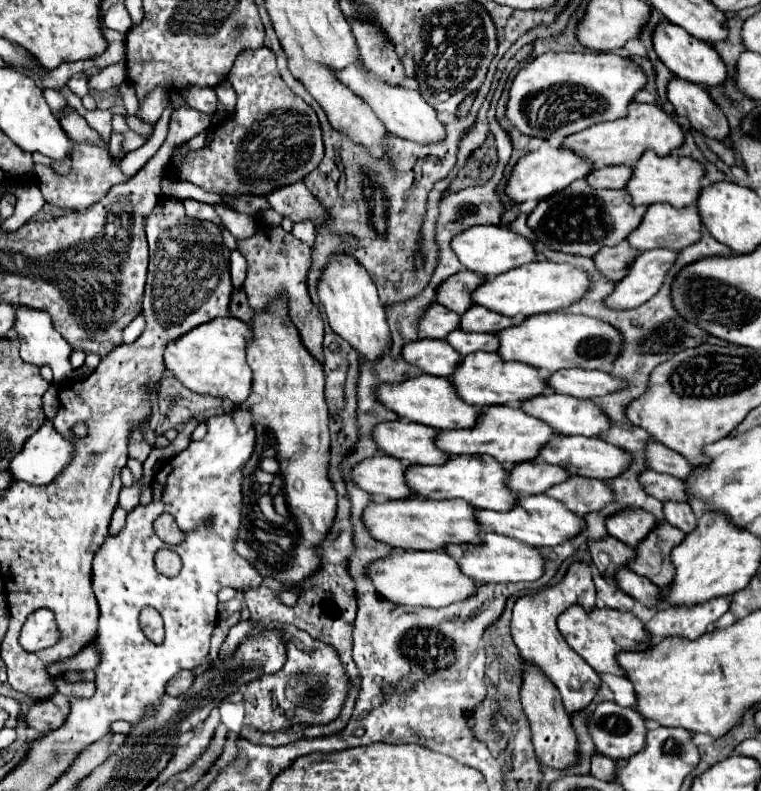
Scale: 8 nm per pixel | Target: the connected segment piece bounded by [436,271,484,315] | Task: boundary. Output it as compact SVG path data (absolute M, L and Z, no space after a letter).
M472 271L454 273L436 287L436 301L446 309L462 315L472 305L472 299L468 299L468 291L472 291L472 287L480 283L480 279L484 277Z

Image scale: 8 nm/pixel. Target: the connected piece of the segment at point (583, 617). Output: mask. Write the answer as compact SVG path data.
M570 605L558 617L558 629L564 635L566 643L576 653L580 653L596 673L624 675L624 671L616 663L616 653L640 651L650 645L650 635L644 631L642 621L636 619L630 611L618 611L618 609L606 609L606 607L602 607L602 609L594 607L592 611L586 611L580 605Z

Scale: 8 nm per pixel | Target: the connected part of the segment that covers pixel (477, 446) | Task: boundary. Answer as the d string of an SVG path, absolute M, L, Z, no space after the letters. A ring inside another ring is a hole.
M496 405L486 407L480 411L476 425L472 429L444 429L436 433L436 447L440 451L446 451L448 455L490 455L496 461L504 465L520 463L536 459L538 449L552 439L554 429L544 425L544 421L526 415L522 409L510 407L510 405Z

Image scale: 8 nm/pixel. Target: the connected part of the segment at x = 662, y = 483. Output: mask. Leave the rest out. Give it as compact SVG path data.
M646 469L638 475L638 483L648 495L656 497L658 501L684 499L684 483L672 475L664 475L664 473Z

